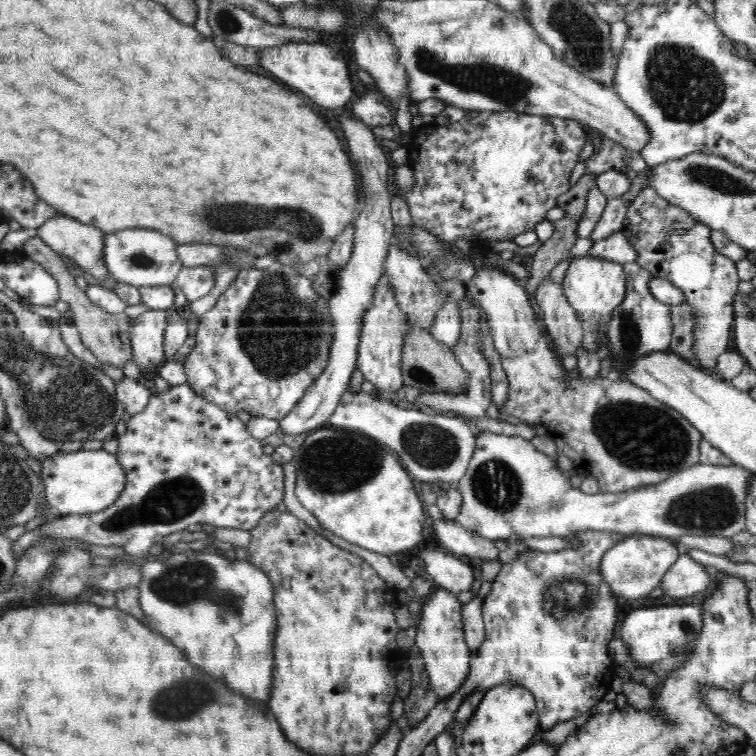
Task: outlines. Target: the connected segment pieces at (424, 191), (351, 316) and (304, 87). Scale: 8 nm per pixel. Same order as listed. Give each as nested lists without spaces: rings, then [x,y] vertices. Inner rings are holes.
[[[468,110],[463,119],[458,122],[452,122],[447,125],[437,125],[435,124],[434,130],[428,137],[426,138],[426,134],[416,134],[416,138],[411,137],[411,142],[406,146],[409,151],[410,162],[408,165],[414,170],[414,178],[416,178],[416,182],[414,182],[414,188],[410,190],[410,192],[400,191],[402,196],[406,196],[406,202],[409,208],[409,216],[411,216],[411,220],[416,227],[420,227],[436,236],[443,241],[446,240],[446,245],[449,247],[453,247],[454,243],[458,238],[466,238],[470,242],[480,242],[480,244],[490,244],[490,240],[500,240],[500,238],[510,238],[510,240],[514,240],[514,236],[518,236],[518,234],[522,234],[522,232],[526,232],[529,230],[533,230],[534,226],[538,224],[538,222],[542,222],[542,220],[546,220],[546,214],[548,214],[548,210],[552,210],[556,204],[556,199],[564,192],[571,190],[570,187],[570,174],[572,174],[572,169],[576,166],[577,162],[580,162],[584,157],[586,157],[587,153],[590,150],[590,145],[588,144],[588,133],[584,133],[584,125],[576,119],[571,119],[570,117],[557,117],[552,115],[529,115],[518,112],[516,110],[509,110],[504,112],[488,112],[488,111],[476,111],[476,110]]]
[[[346,108],[346,114],[350,114],[350,116],[342,116],[340,122],[342,122],[342,130],[344,130],[346,140],[348,140],[348,148],[350,148],[352,162],[354,162],[354,166],[356,166],[356,170],[358,170],[358,175],[360,175],[365,204],[354,223],[353,253],[351,254],[350,260],[346,262],[346,266],[339,272],[339,276],[336,277],[336,291],[328,300],[328,309],[331,310],[332,317],[333,340],[330,353],[328,354],[328,361],[326,362],[326,368],[322,370],[323,374],[320,374],[315,384],[304,394],[304,397],[301,398],[295,409],[284,419],[280,420],[279,427],[282,432],[288,434],[288,436],[302,434],[302,432],[310,433],[328,424],[330,416],[334,414],[334,410],[336,410],[338,404],[340,404],[342,394],[344,394],[345,390],[348,390],[354,370],[357,368],[356,344],[359,342],[361,318],[363,317],[364,310],[366,310],[371,303],[373,290],[376,288],[376,282],[379,282],[380,274],[384,273],[384,262],[388,247],[392,242],[395,242],[394,221],[391,217],[391,198],[388,188],[386,187],[388,186],[388,158],[384,155],[384,150],[382,149],[379,139],[372,133],[372,128],[352,118],[349,108]]]
[[[287,43],[276,47],[267,47],[260,52],[258,64],[275,78],[280,78],[280,82],[310,96],[316,104],[320,104],[324,108],[346,107],[348,102],[352,102],[356,98],[346,60],[334,52],[334,47],[324,43]]]

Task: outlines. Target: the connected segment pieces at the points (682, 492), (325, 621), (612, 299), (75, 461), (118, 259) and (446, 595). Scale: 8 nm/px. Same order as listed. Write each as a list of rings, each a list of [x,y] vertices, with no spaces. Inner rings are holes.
[[[484,431],[480,434],[480,437],[475,439],[476,450],[472,459],[470,459],[469,467],[467,468],[465,475],[455,484],[455,487],[460,491],[462,495],[462,504],[455,519],[456,523],[462,528],[476,533],[481,537],[496,541],[504,540],[509,544],[513,542],[520,542],[521,539],[530,538],[534,536],[560,536],[569,535],[572,531],[580,530],[592,530],[598,531],[624,531],[624,533],[632,533],[634,535],[652,535],[664,537],[667,539],[675,540],[678,537],[684,535],[690,536],[719,536],[724,538],[730,538],[738,532],[746,530],[745,511],[746,511],[746,498],[748,497],[748,486],[751,485],[752,478],[755,477],[754,472],[746,469],[746,467],[740,465],[728,465],[718,466],[713,464],[698,463],[691,468],[680,470],[672,474],[670,478],[659,482],[656,485],[648,485],[640,488],[634,488],[624,493],[612,494],[612,493],[598,493],[593,495],[584,494],[579,488],[574,488],[570,485],[570,478],[566,477],[556,464],[556,461],[550,459],[546,454],[539,452],[530,441],[520,438],[520,436],[506,436],[506,434],[495,434],[489,431]]]
[[[268,511],[268,514],[264,514],[264,518],[260,519],[258,526],[248,531],[251,539],[245,549],[249,556],[249,564],[259,568],[273,586],[273,606],[275,606],[277,629],[273,640],[272,688],[268,700],[270,709],[276,710],[276,718],[280,718],[280,726],[284,726],[284,730],[288,730],[288,734],[292,734],[296,742],[304,742],[304,746],[312,746],[312,750],[352,750],[352,754],[360,754],[360,750],[371,752],[371,748],[387,733],[391,723],[390,707],[398,694],[398,688],[394,688],[396,684],[394,684],[390,666],[386,666],[386,660],[384,660],[384,650],[396,644],[398,623],[394,606],[400,596],[389,589],[388,584],[366,560],[334,545],[290,512]]]
[[[590,256],[569,260],[568,270],[560,283],[569,305],[577,312],[580,322],[608,322],[627,294],[627,278],[623,264]]]
[[[78,450],[70,454],[60,451],[52,454],[51,457],[44,458],[40,462],[41,478],[45,484],[45,500],[51,506],[51,512],[60,515],[86,515],[94,514],[106,510],[108,505],[115,503],[117,496],[121,493],[125,485],[125,473],[121,464],[117,461],[117,456],[104,450]]]
[[[124,228],[106,232],[103,238],[103,260],[110,276],[132,286],[171,285],[175,282],[183,262],[178,258],[173,238],[150,228]]]
[[[438,586],[434,594],[423,600],[420,623],[416,626],[415,644],[421,650],[429,685],[438,703],[456,694],[471,669],[471,650],[463,631],[461,606],[456,593]]]

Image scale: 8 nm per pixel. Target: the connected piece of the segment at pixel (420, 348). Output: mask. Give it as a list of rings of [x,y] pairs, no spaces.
[[[411,326],[411,330],[408,330],[407,338],[404,340],[400,369],[403,370],[405,386],[416,388],[428,395],[446,394],[460,397],[469,388],[467,370],[460,365],[450,347],[438,342],[426,328]]]

